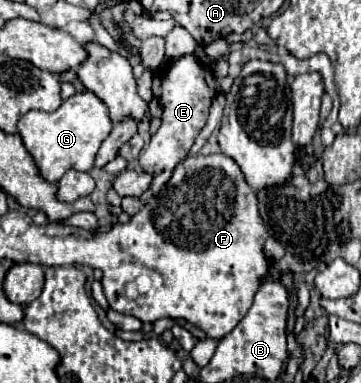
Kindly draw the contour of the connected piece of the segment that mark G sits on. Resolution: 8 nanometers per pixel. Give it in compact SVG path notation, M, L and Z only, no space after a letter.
M85 90L67 98L55 112L39 112L39 110L27 112L19 120L17 128L41 176L47 182L59 182L61 176L71 168L83 172L89 172L93 168L97 150L103 144L103 140L111 134L113 124L109 120L107 106L93 92Z

